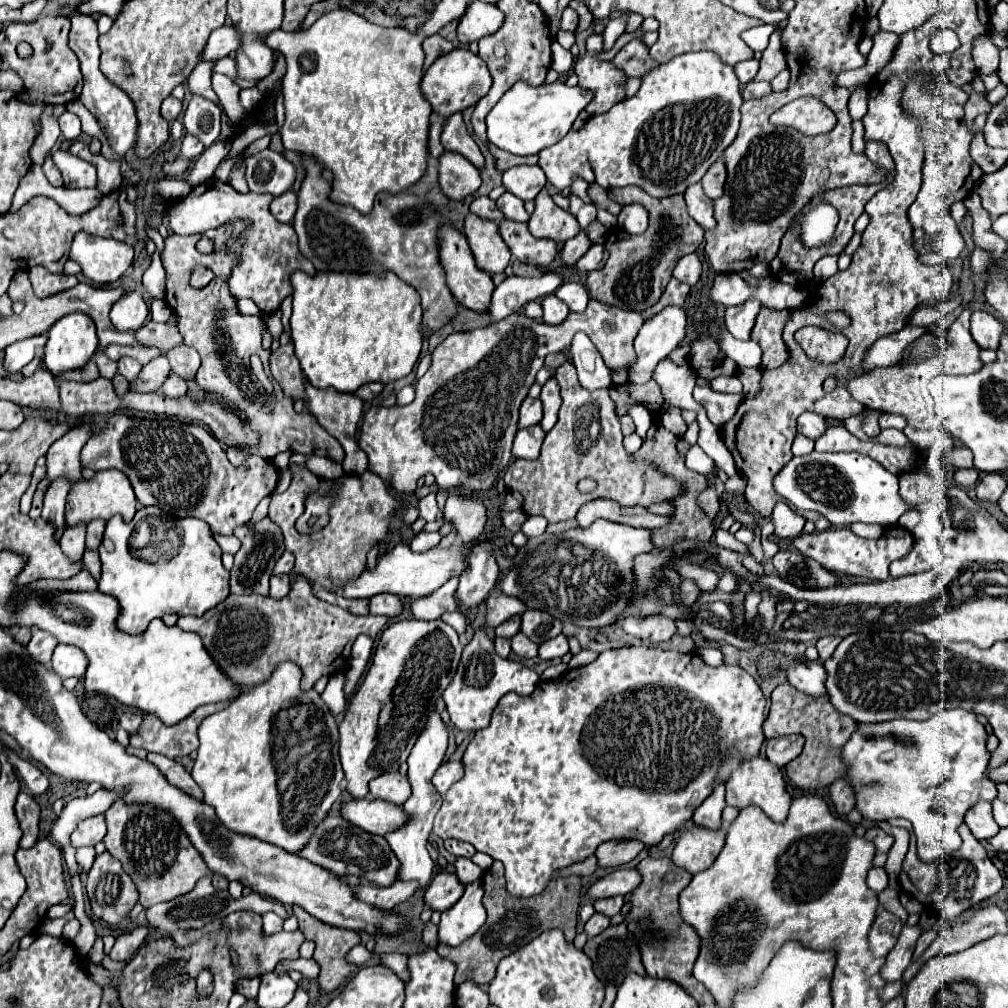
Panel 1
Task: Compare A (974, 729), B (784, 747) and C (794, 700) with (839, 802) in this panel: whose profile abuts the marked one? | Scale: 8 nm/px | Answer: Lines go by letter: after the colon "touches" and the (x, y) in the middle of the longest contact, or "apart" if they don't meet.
A: touches (851, 788)
B: apart
C: touches (834, 780)

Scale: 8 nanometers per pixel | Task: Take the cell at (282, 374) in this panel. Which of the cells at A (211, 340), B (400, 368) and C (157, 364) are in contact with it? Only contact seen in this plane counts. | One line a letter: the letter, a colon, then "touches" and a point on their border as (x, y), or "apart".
A: touches (276, 380)
B: touches (297, 357)
C: apart

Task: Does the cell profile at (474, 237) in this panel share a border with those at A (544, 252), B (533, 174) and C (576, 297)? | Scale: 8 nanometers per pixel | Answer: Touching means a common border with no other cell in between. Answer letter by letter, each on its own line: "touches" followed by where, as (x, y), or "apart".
A: touches (504, 241)
B: apart
C: apart

